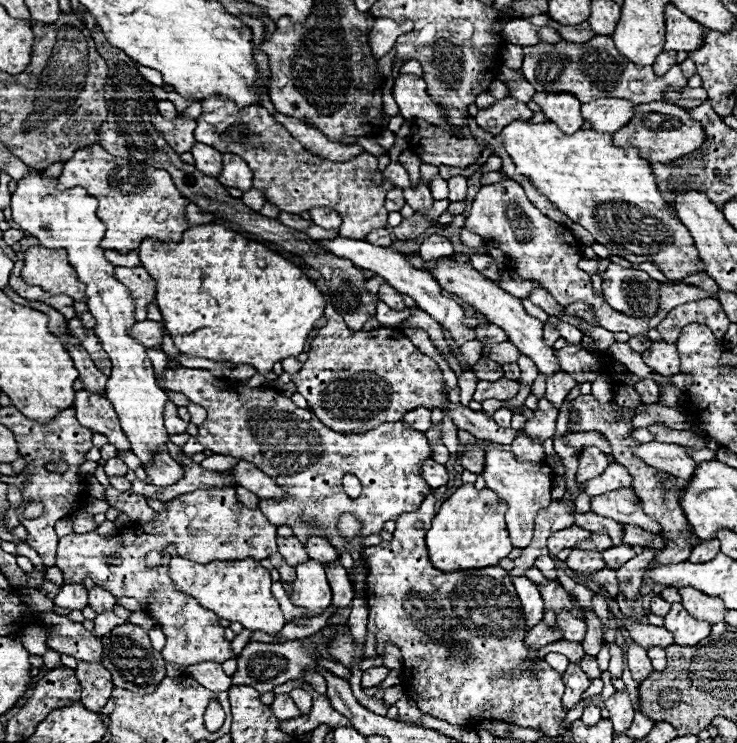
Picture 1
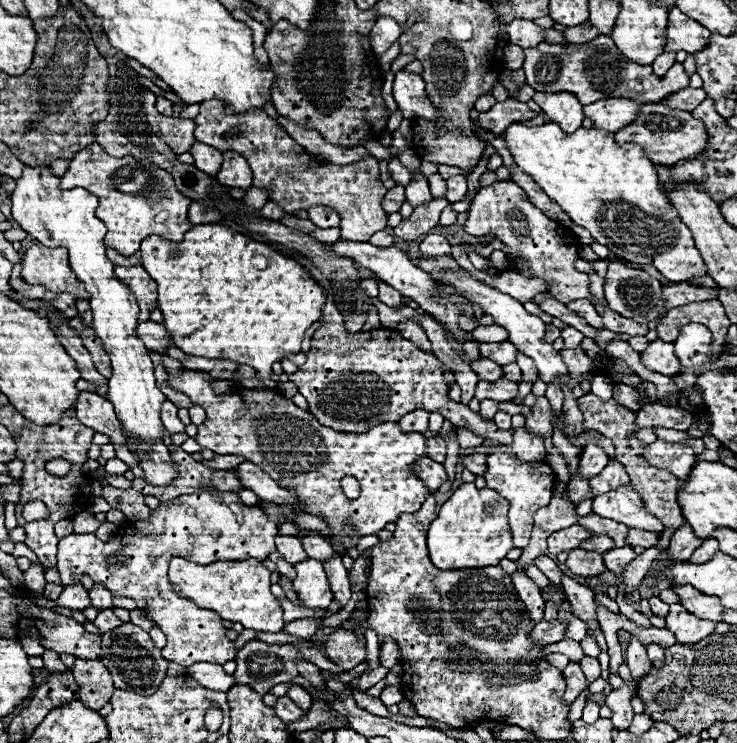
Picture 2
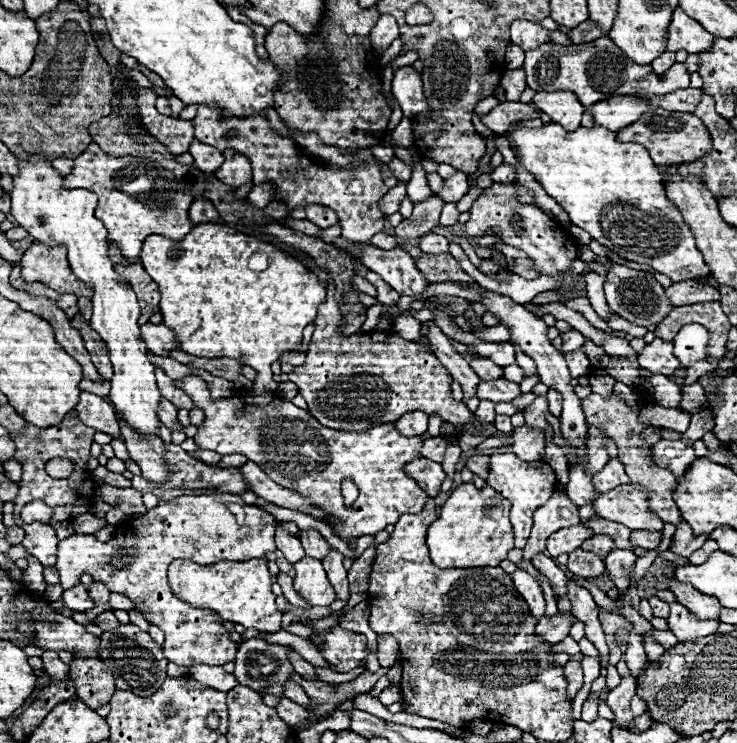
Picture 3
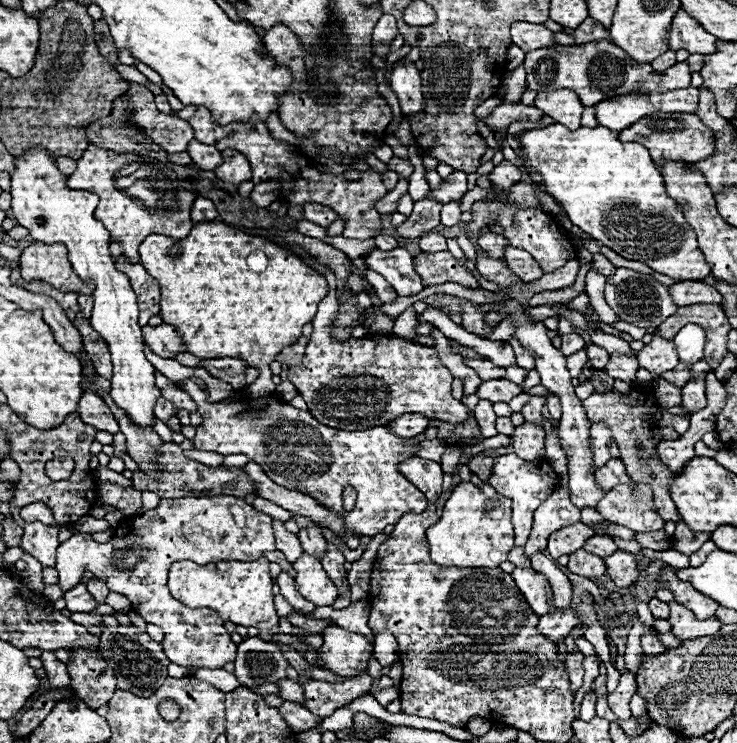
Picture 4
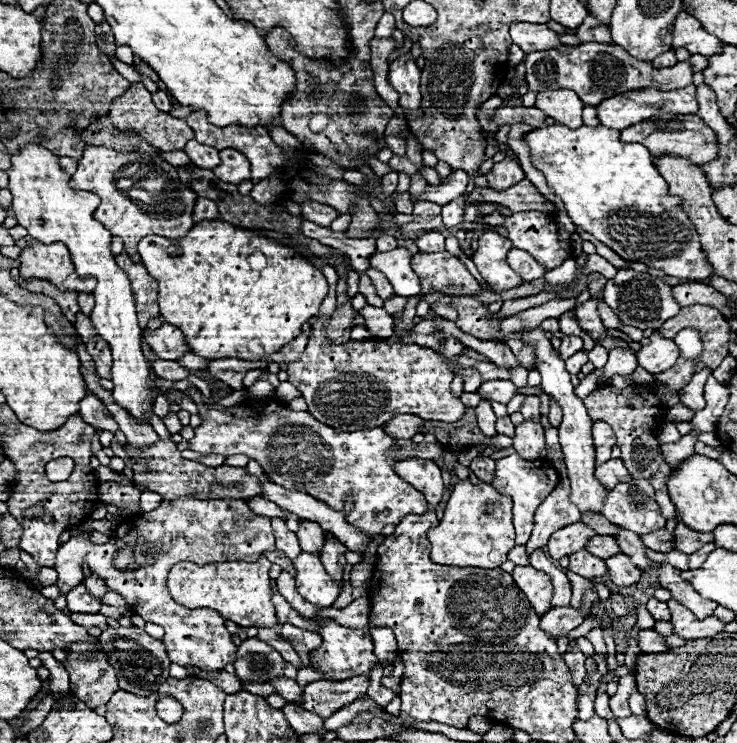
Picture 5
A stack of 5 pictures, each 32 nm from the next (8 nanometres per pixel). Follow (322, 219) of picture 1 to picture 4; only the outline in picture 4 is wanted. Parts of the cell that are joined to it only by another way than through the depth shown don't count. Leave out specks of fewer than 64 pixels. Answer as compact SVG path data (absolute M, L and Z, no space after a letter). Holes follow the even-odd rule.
M308 204L304 206L304 212L306 212L306 220L312 220L314 224L322 226L322 228L328 228L332 222L338 220L336 212L332 212L332 208L328 206L322 206L322 204Z

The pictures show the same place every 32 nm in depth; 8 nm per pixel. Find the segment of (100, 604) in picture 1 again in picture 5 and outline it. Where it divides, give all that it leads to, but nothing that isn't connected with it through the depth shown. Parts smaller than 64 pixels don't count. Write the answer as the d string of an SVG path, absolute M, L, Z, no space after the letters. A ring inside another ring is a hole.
M92 574L92 576L88 576L88 578L84 580L84 586L86 586L86 588L90 590L90 594L92 594L92 596L96 596L98 600L102 600L102 598L104 598L104 594L108 592L108 586L104 584L104 580L100 580L100 578L98 578L98 576L94 576L94 574Z

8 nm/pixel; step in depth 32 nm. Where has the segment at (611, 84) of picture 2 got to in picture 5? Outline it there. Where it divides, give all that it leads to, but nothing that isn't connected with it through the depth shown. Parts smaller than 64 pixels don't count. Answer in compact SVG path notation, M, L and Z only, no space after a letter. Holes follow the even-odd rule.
M588 42L580 46L558 46L552 50L536 50L526 54L526 84L534 92L544 90L574 90L580 100L586 106L596 106L606 98L612 98L616 94L624 94L630 90L646 90L646 88L658 88L658 90L674 90L674 88L686 88L692 84L692 68L690 62L678 62L672 68L656 70L650 62L632 60L628 52L624 52L616 44L600 44L600 42Z

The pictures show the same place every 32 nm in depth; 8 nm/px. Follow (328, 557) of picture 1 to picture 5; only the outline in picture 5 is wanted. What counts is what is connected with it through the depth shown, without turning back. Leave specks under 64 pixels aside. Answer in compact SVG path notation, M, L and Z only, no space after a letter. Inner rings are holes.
M306 520L296 534L298 534L300 546L302 546L304 552L312 552L316 556L322 554L322 548L324 548L324 530L320 526L316 526L316 522L308 522Z

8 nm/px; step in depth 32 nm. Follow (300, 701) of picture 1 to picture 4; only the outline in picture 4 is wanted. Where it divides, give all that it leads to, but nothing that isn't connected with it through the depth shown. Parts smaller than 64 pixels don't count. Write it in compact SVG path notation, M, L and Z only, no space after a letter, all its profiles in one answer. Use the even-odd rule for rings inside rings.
M282 680L282 682L278 682L278 686L280 686L280 698L292 700L292 702L298 702L298 704L306 704L304 690L302 690L302 686L298 682Z

